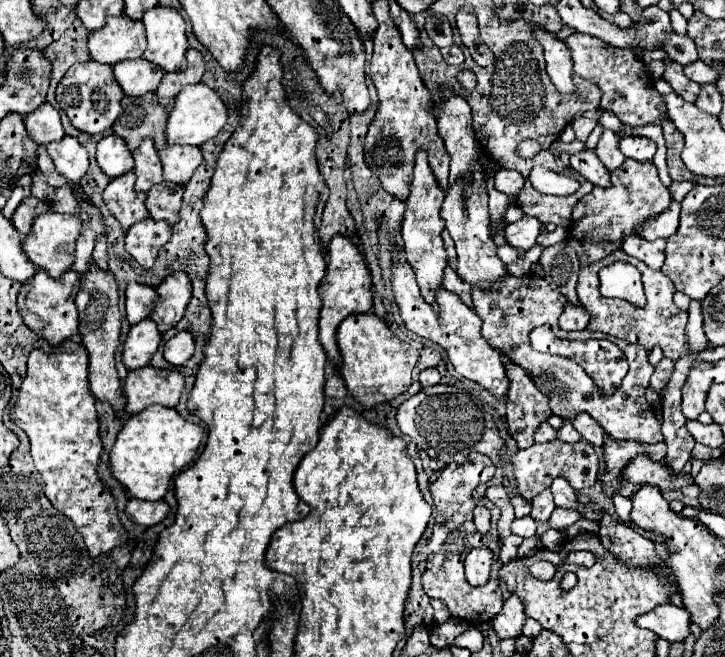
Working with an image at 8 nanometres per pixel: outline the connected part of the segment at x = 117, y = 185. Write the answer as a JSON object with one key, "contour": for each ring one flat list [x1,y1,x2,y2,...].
{"contour":[[127,172,119,178,113,178,109,186,103,192,103,200,111,214,119,220,121,228,127,230,135,222,149,218,149,212,145,208,145,196,143,192,135,192,135,172]]}

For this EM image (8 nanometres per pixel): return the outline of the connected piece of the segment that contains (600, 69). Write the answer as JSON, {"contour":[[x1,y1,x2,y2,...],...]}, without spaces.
{"contour":[[577,32,567,36,563,44,571,52,575,74,585,80,593,80,601,88,601,108,611,110,623,124,647,126,665,118,667,104,663,96,653,88,653,78,647,72,647,66,633,52,629,52,627,48,613,48,603,40]]}

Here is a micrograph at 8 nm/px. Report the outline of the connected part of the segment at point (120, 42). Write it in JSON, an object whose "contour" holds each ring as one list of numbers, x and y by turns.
{"contour":[[125,14,113,16,99,30,89,36,91,58,101,64,115,64,121,60,141,58,147,48,145,26,141,20,131,20]]}

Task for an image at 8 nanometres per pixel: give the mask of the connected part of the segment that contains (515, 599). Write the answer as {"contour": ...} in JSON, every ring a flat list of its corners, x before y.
{"contour":[[511,594,501,612,491,620,495,632,499,638,513,638,521,634,521,628,525,624,525,604,517,594]]}

